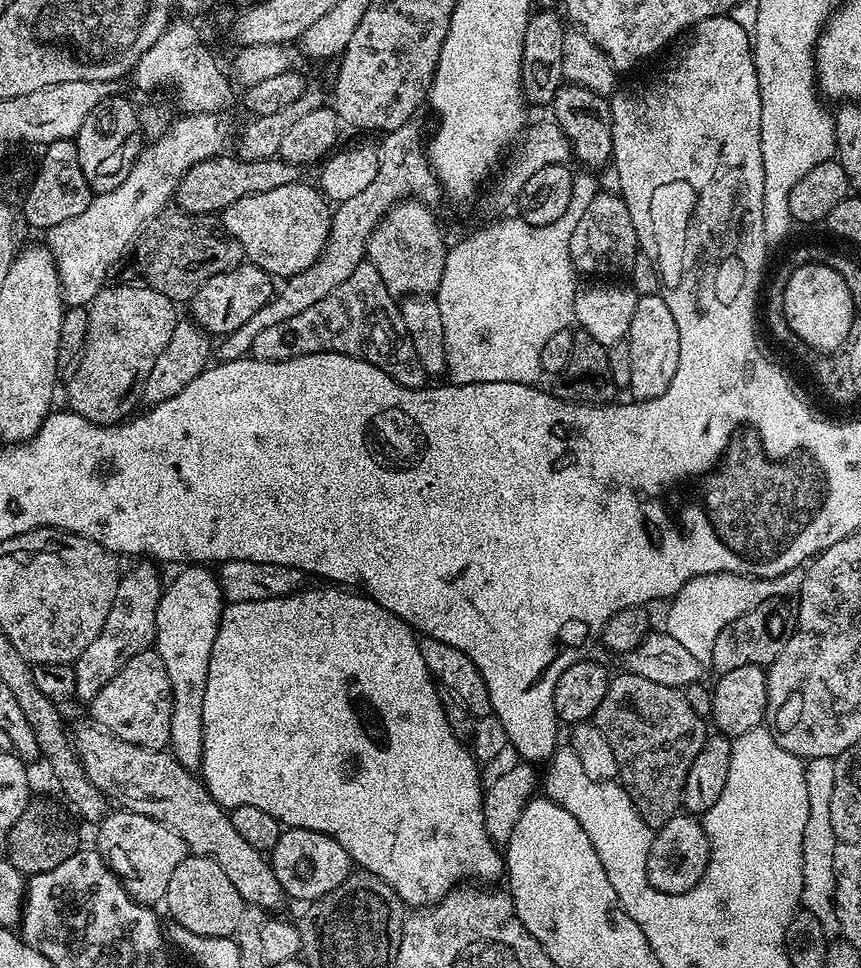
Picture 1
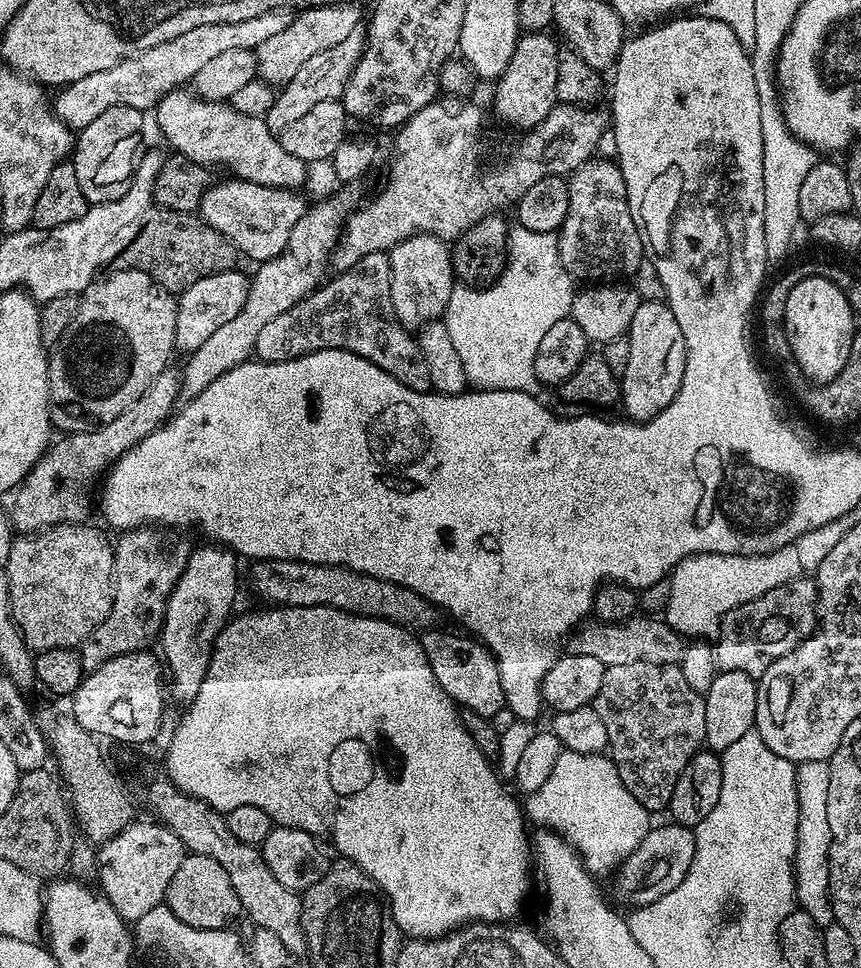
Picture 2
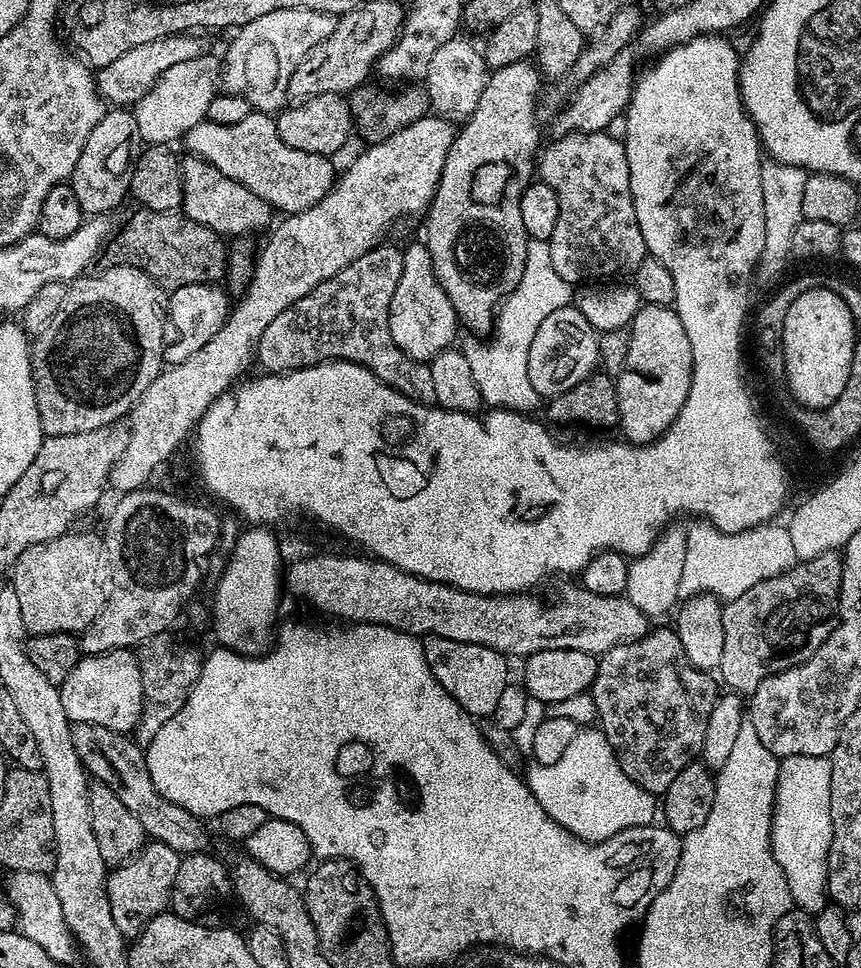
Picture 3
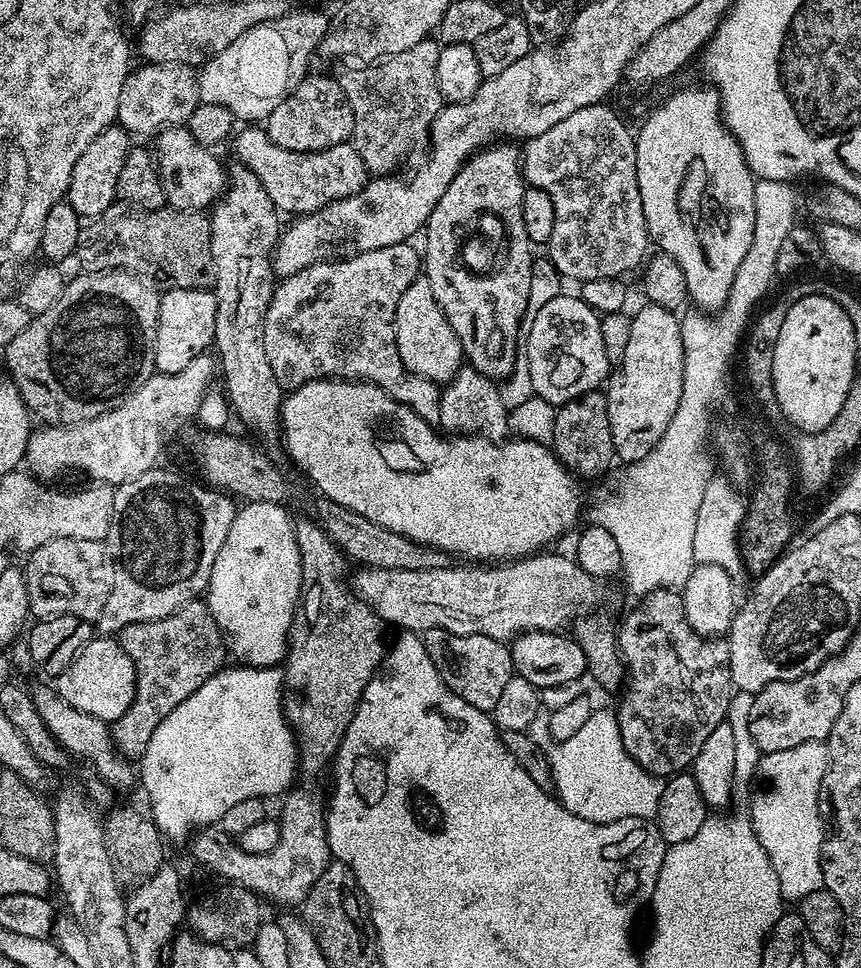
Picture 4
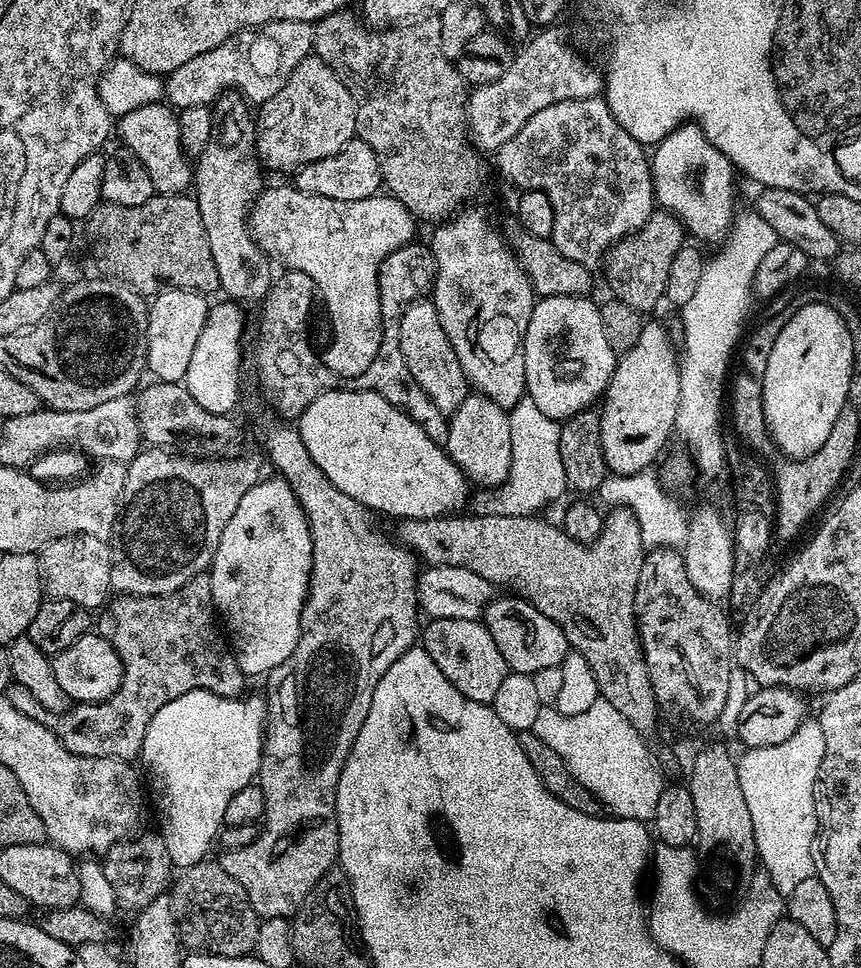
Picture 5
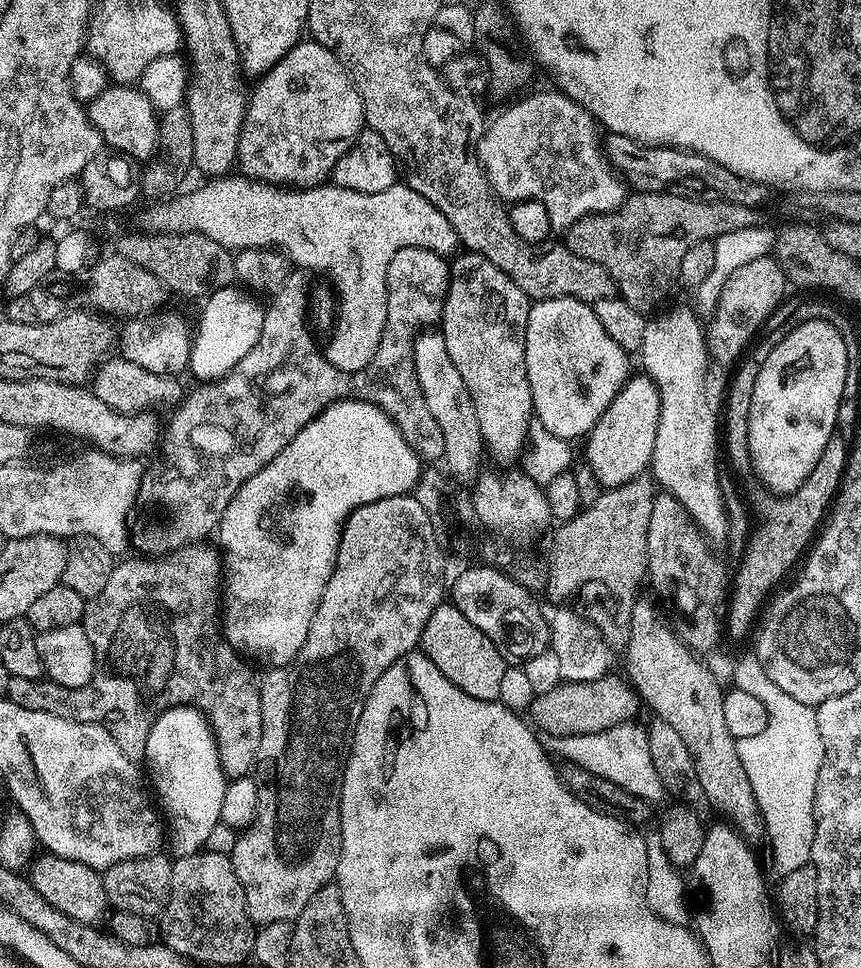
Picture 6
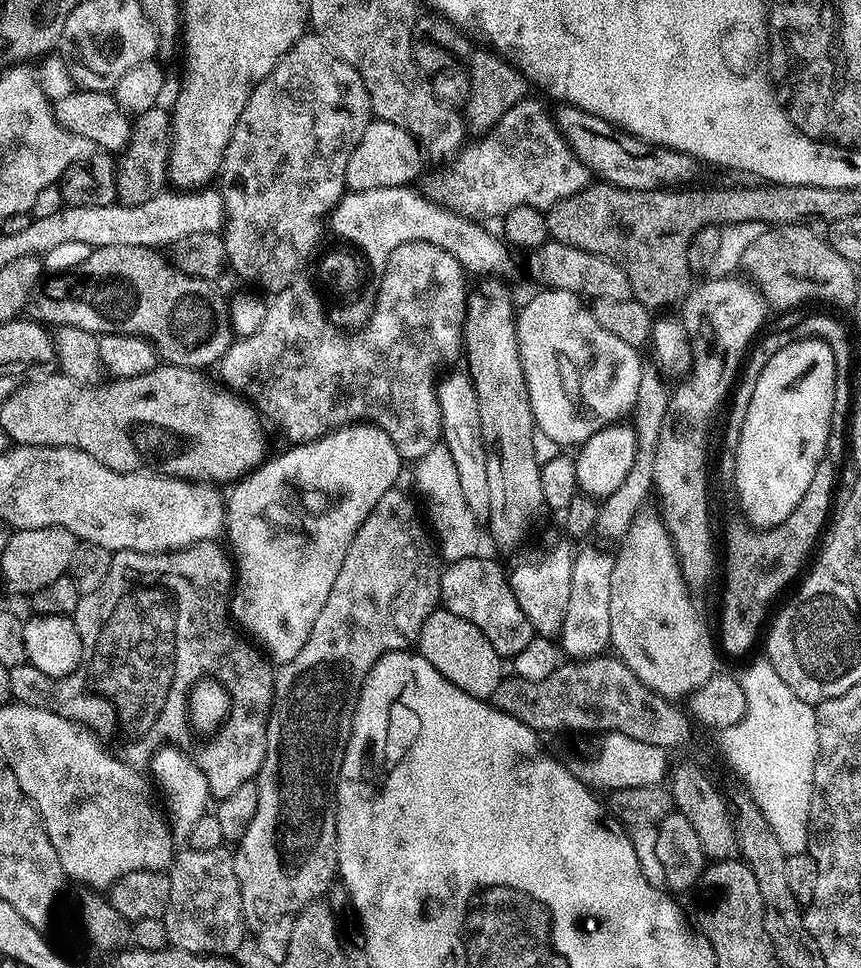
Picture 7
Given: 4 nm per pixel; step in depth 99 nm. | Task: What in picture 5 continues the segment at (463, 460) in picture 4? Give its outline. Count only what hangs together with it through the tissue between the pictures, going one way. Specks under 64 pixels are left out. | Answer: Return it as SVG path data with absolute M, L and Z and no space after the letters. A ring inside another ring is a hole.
M330 391L323 392L300 417L298 431L314 463L342 494L350 494L373 513L385 512L404 520L435 520L455 513L465 503L464 473L441 445L433 442L400 408L395 408L376 392Z

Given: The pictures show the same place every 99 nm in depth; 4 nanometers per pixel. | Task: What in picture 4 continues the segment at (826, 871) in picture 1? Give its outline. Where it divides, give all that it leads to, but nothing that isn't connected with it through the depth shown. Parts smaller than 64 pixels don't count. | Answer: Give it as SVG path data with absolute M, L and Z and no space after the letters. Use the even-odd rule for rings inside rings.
M823 740L802 742L802 746L790 746L790 750L770 752L760 758L760 789L752 800L750 819L758 842L762 842L762 850L766 850L774 866L774 874L778 874L780 889L788 902L798 902L806 898L806 894L814 894L814 890L824 887L820 851L826 839L826 820L820 817L820 808L822 812L822 789L827 772L828 746Z

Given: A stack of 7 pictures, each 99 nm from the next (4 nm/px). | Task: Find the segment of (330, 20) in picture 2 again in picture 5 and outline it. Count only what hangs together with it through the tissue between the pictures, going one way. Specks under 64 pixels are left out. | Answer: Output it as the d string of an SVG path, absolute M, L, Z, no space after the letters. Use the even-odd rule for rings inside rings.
M274 20L253 35L256 37L249 42L244 56L240 52L231 56L228 44L218 46L206 54L198 54L198 58L190 58L190 62L184 66L178 66L173 72L167 73L167 103L176 110L211 105L217 96L231 86L249 105L265 104L313 51L312 34L313 25L307 20Z

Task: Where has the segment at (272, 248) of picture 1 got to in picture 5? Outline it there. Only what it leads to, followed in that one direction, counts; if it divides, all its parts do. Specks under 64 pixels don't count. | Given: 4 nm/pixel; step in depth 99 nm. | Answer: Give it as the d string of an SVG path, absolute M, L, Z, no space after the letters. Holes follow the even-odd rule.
M157 102L138 106L123 113L118 120L118 136L125 149L146 166L153 189L161 196L178 196L189 191L194 180L194 168L180 141L179 115L167 103Z

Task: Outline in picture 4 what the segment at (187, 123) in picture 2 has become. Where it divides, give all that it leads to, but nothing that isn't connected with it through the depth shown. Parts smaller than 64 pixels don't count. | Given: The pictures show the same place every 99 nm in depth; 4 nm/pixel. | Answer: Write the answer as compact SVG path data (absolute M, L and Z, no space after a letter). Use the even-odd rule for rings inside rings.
M244 126L235 133L236 156L241 165L250 169L262 182L266 194L270 194L270 202L281 213L296 212L292 214L307 214L319 212L327 204L333 204L335 200L341 200L347 196L353 196L358 190L362 190L370 179L370 172L334 172L332 154L330 160L320 160L322 170L316 172L316 152L295 152L278 146L260 126Z

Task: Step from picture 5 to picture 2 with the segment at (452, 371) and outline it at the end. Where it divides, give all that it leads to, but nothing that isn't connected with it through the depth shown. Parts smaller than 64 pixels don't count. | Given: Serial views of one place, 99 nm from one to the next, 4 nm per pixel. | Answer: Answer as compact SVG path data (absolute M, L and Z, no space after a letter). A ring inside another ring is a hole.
M417 234L398 242L388 253L392 309L403 328L419 330L443 317L454 287L452 253L436 236ZM453 280L453 281L452 281Z

